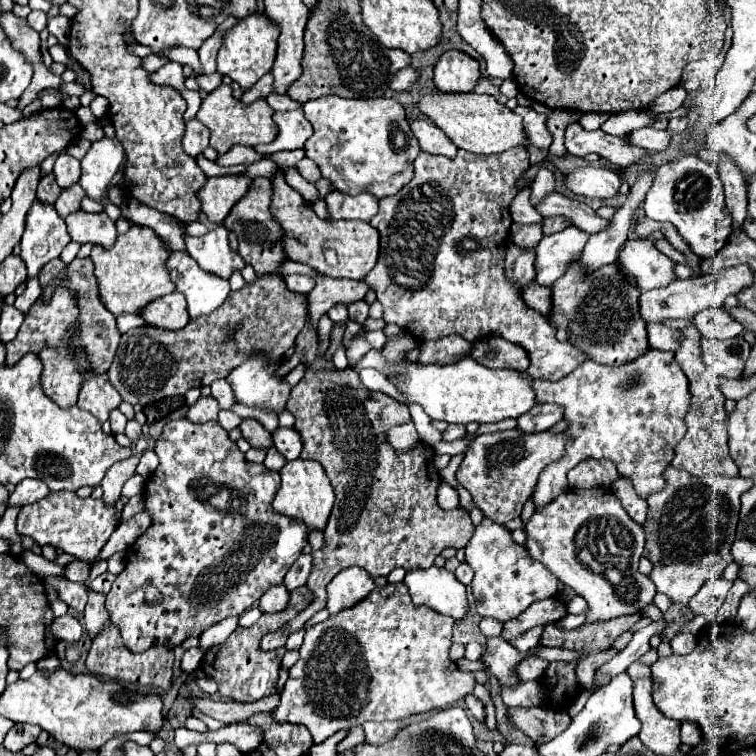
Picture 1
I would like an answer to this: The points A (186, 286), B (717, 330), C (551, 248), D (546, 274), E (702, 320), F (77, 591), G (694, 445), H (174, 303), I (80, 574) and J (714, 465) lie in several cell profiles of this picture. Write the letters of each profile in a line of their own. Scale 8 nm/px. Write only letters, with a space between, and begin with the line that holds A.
A
B E
C D
F
G J
H
I

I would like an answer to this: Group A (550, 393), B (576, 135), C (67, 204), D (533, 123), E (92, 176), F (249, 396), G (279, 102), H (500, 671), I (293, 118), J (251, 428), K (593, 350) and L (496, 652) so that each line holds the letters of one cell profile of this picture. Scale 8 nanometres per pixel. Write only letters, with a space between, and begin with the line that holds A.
A
B
C
D
E
F
G
H L
I
J
K

